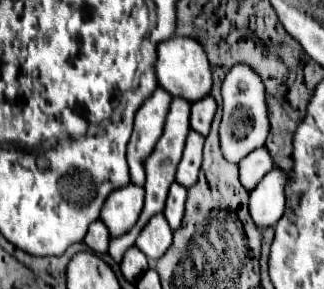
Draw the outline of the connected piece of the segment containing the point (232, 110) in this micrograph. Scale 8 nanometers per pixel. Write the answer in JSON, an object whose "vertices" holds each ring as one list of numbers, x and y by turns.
{"vertices":[[233,65,233,69,227,73,223,87,223,121,221,121,221,151,227,161,239,163,245,155,249,155,253,149,265,145,267,135,271,131,269,123,269,107,267,107,267,93,263,89,263,79,259,73,255,73,249,65]]}

